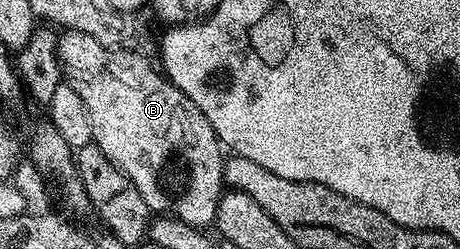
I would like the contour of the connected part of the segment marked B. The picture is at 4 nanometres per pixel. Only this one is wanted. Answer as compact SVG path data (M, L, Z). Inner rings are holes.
M64 30L59 35L57 53L62 78L85 101L91 126L91 142L100 147L105 157L137 187L137 192L144 199L151 213L172 215L193 227L207 229L214 224L215 210L219 204L223 182L223 164L225 151L213 125L158 70L151 68L151 63L135 49L112 49L101 45L89 33Z

